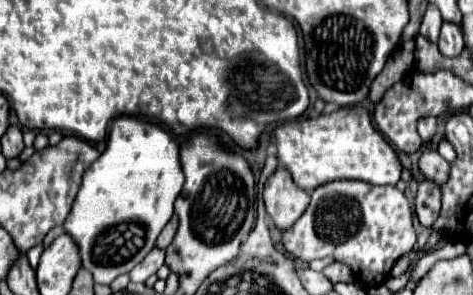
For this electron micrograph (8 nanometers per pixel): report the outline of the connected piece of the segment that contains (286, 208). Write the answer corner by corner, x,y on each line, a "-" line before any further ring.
277,168
267,178
263,198
267,212
279,230
291,228
291,224
295,224
309,204
309,194
293,182
285,168

